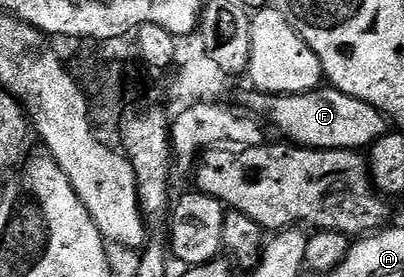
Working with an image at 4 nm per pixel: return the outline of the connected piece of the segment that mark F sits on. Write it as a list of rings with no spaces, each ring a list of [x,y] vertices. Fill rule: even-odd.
[[[329,85],[316,91],[305,91],[303,95],[250,93],[244,107],[259,117],[265,117],[268,123],[270,118],[269,126],[274,126],[282,134],[279,136],[285,137],[291,144],[315,147],[318,151],[340,149],[361,152],[371,147],[388,131],[386,116],[372,105],[368,105],[368,101],[360,101]]]

